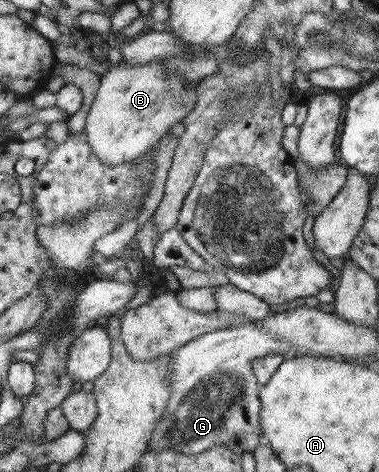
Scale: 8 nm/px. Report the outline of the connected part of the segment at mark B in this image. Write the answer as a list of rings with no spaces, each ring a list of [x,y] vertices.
[[[162,62],[131,67],[119,64],[102,78],[102,86],[88,115],[86,134],[95,154],[103,164],[115,168],[147,154],[175,124],[183,123],[197,107],[195,87],[185,85],[180,77],[164,72]]]

